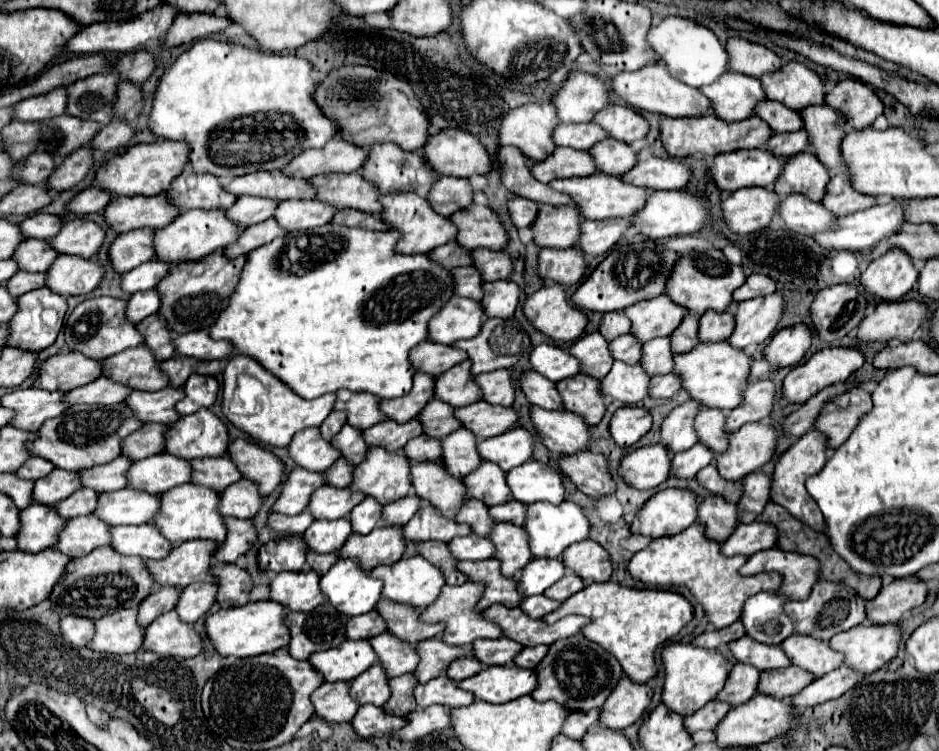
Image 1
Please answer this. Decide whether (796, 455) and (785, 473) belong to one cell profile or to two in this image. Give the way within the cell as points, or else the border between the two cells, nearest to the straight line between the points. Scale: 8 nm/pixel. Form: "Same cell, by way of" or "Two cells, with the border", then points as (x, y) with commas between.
Same cell, by way of (791, 473)

